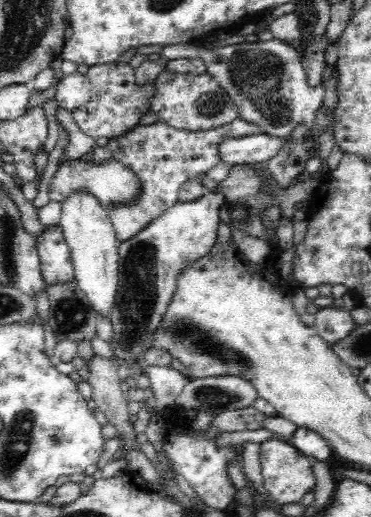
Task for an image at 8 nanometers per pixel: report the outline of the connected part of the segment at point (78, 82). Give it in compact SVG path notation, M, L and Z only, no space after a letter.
M75 72L65 75L56 91L56 102L59 108L72 111L85 104L92 94L92 86L87 75Z

